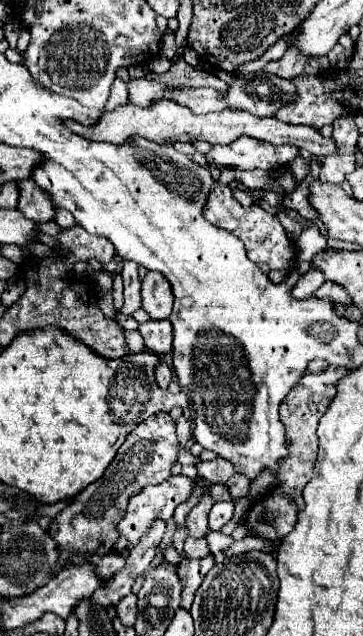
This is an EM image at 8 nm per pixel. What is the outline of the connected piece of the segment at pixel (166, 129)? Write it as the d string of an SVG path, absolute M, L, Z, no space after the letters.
M171 99L153 101L149 107L125 103L125 105L115 107L113 111L105 111L95 125L85 127L85 125L79 125L75 121L67 121L67 127L73 129L75 133L81 133L81 135L91 137L95 141L109 141L109 143L125 143L125 141L133 141L133 137L145 137L145 139L155 141L159 145L173 145L177 141L185 141L185 143L209 141L213 145L227 145L241 135L249 135L249 137L269 141L275 145L291 143L299 149L309 151L315 157L331 157L337 153L335 141L323 137L317 129L313 129L309 125L291 125L291 123L279 121L277 117L263 119L263 117L255 117L253 113L249 113L245 109L227 109L221 113L197 115L189 107L183 107Z

